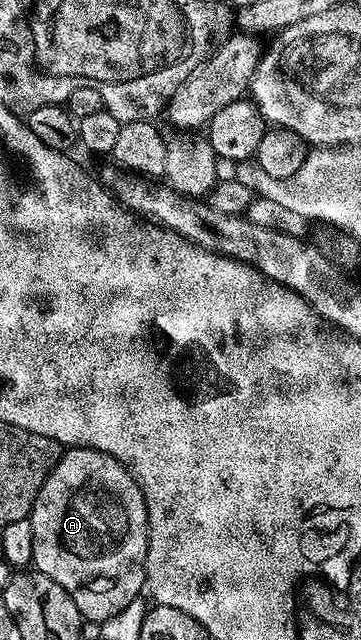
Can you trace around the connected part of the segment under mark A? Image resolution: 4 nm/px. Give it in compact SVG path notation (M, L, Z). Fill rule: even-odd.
M86 447L68 448L47 481L43 481L28 519L31 529L35 529L32 566L69 594L82 620L101 624L142 594L149 544L147 505L135 477L115 457Z

